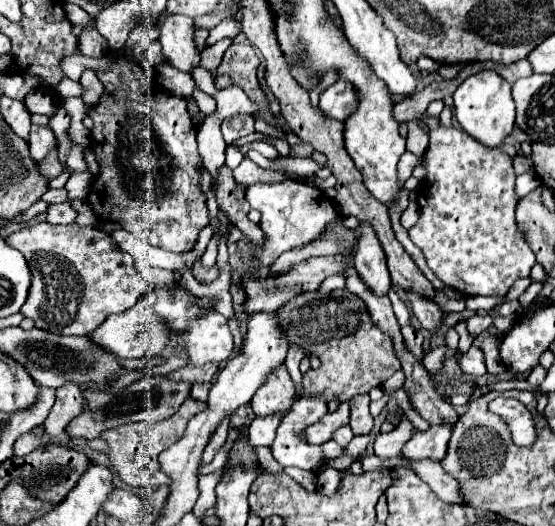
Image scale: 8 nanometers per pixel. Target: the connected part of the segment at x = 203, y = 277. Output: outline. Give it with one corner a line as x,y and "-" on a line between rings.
196,260
196,266
194,266
194,278
196,278
200,284
210,284
210,282
214,282
214,280
218,278
218,274
220,274
220,270
218,269
217,264
212,266
212,270
210,270
210,268
200,266
200,260

